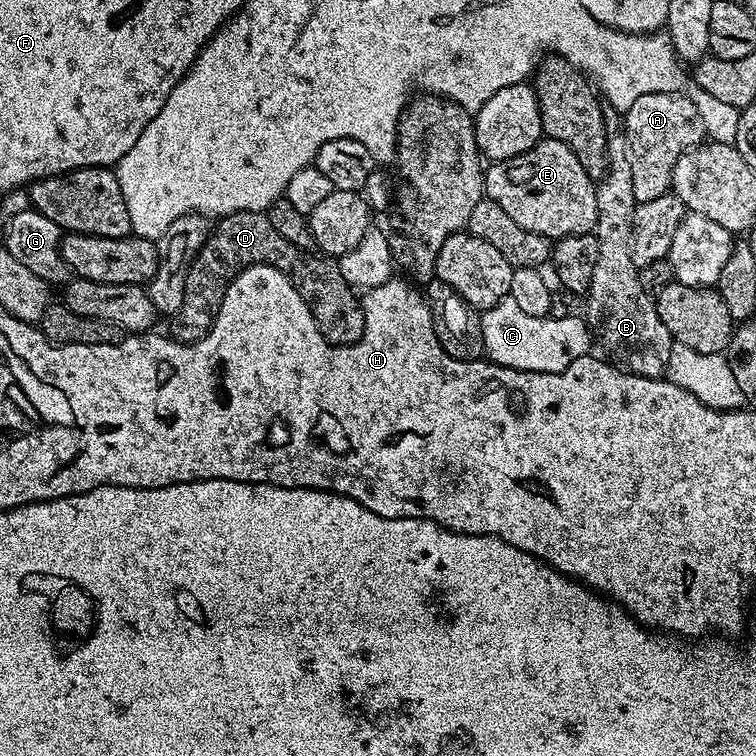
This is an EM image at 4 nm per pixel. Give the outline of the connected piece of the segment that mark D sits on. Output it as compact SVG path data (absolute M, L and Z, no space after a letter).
M232 212L217 224L220 225L211 229L208 240L188 268L182 306L170 320L171 339L179 344L192 344L204 337L212 329L222 298L240 269L249 264L269 264L290 278L306 306L310 306L310 314L314 314L320 332L331 344L359 342L364 333L364 305L352 285L342 278L342 270L335 259L315 251L303 252L298 246L286 242L262 212Z

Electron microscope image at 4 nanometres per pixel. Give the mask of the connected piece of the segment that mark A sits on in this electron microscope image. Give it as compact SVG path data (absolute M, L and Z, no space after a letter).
M679 92L642 94L628 112L623 113L624 133L628 139L628 153L634 198L637 204L654 202L654 198L669 195L672 175L678 158L688 149L697 147L705 139L704 123L691 95Z

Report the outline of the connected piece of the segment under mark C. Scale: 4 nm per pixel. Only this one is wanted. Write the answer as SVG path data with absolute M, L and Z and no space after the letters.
M510 294L505 296L504 300L498 302L493 308L483 309L480 329L484 343L484 356L493 364L501 364L514 370L526 370L527 372L561 372L566 370L566 366L570 366L570 362L589 355L590 329L588 321L583 315L560 316L557 320L554 317L555 315L552 314L547 316L525 314Z

